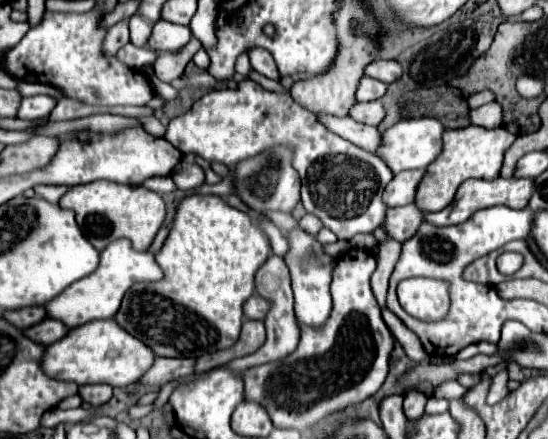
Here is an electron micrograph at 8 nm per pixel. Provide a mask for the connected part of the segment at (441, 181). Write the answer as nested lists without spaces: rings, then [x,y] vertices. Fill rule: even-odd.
[[[470,125],[464,129],[448,129],[444,133],[444,149],[442,149],[440,157],[428,165],[426,175],[418,185],[416,205],[426,213],[442,211],[444,207],[448,207],[454,201],[458,187],[466,179],[470,179],[470,177],[496,179],[500,175],[504,153],[514,143],[514,139],[516,139],[516,135],[512,135],[504,127],[482,129],[476,125]]]

